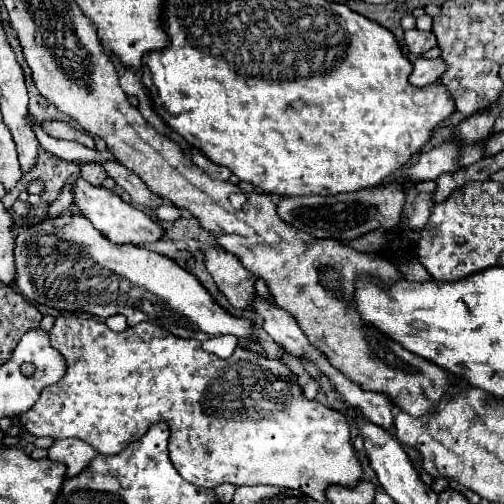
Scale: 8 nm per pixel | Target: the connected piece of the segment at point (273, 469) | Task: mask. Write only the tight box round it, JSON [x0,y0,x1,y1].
[19,317,363,503]

